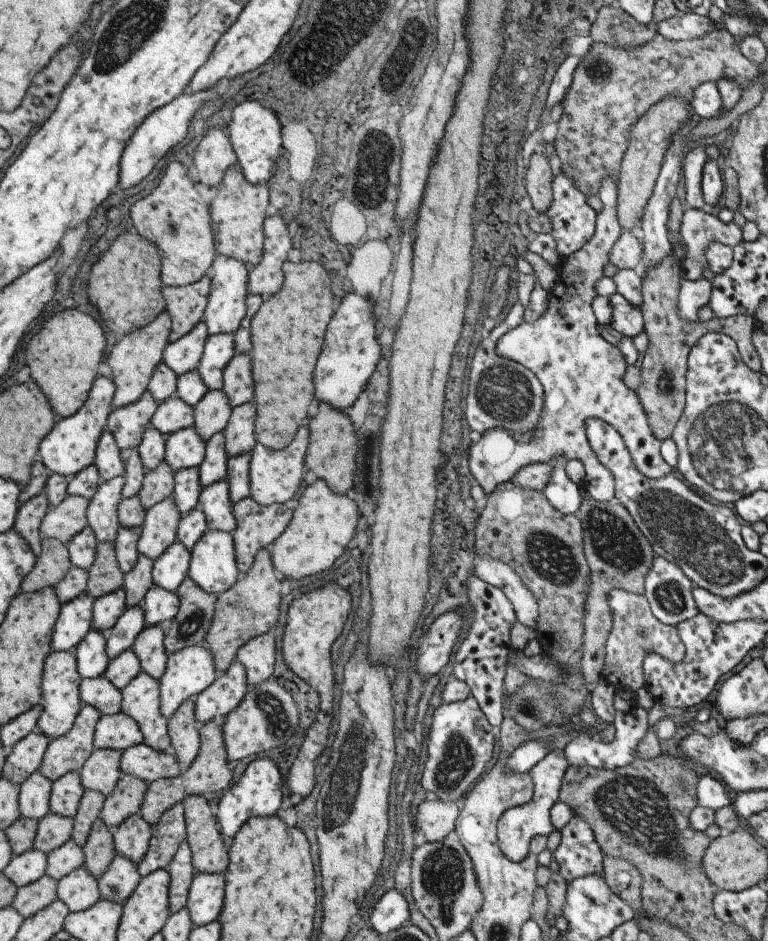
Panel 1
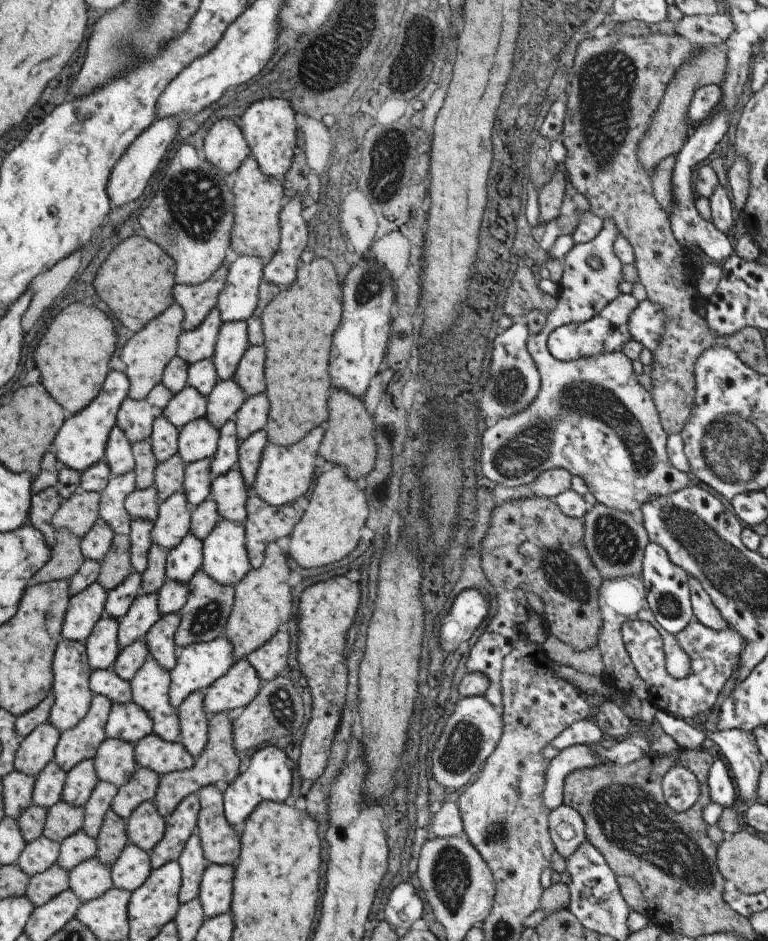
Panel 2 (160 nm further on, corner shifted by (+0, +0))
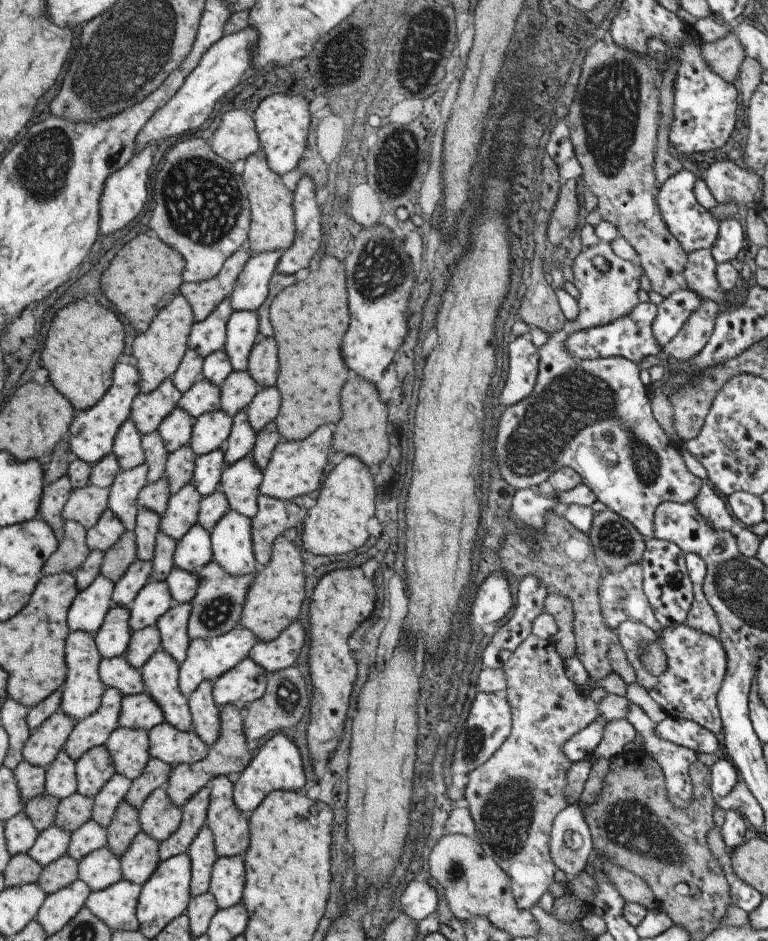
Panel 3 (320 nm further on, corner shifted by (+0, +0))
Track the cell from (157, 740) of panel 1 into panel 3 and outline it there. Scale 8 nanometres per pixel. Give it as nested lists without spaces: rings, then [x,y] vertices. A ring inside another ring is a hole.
[[[158,650],[141,666],[140,674],[143,692],[147,692],[161,708],[163,720],[179,732],[189,732],[192,729],[191,714],[187,698],[177,688],[177,662],[167,656],[167,652]]]

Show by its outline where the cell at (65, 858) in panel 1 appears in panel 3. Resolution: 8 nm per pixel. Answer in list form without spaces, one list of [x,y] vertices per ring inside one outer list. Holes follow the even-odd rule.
[[[87,820],[70,834],[64,854],[75,862],[81,861],[87,854],[106,846],[105,830],[106,828],[95,824],[93,820]]]

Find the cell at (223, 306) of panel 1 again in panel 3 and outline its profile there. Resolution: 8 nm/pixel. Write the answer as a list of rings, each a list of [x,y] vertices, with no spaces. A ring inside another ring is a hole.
[[[267,251],[251,255],[235,278],[228,295],[232,312],[253,312],[261,306],[268,294],[268,283],[281,252]]]

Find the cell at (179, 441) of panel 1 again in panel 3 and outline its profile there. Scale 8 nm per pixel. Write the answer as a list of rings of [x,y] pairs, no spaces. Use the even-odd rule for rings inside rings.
[[[218,409],[193,420],[187,443],[191,452],[199,457],[213,450],[223,449],[231,429],[231,418]]]

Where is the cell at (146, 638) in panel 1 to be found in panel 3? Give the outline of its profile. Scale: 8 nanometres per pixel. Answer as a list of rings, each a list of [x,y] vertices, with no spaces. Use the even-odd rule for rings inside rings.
[[[189,602],[173,604],[157,618],[155,628],[159,634],[159,650],[167,652],[177,664],[185,660],[185,652],[190,639],[187,636],[187,618],[191,611]]]

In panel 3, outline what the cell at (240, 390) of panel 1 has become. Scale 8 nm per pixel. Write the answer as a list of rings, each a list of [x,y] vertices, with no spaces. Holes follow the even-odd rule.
[[[263,338],[253,344],[247,358],[246,371],[259,390],[275,385],[277,348],[273,338]]]

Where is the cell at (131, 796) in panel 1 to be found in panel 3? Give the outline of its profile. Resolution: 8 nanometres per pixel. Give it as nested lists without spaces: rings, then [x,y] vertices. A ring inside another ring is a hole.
[[[150,758],[139,777],[131,781],[123,800],[129,806],[139,809],[143,800],[146,800],[151,792],[154,792],[157,788],[165,787],[170,770],[171,767],[167,766],[165,762]]]

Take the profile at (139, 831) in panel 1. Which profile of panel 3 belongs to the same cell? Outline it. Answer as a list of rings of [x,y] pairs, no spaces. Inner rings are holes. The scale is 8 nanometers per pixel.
[[[165,787],[157,788],[137,809],[139,832],[145,832],[158,844],[166,840],[179,826],[181,809],[169,802]]]

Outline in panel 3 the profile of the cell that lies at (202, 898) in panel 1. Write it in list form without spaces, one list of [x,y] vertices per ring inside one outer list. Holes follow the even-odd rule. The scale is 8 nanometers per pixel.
[[[235,855],[227,858],[219,857],[213,862],[209,878],[208,891],[218,909],[235,905],[241,898],[243,890],[243,858]]]

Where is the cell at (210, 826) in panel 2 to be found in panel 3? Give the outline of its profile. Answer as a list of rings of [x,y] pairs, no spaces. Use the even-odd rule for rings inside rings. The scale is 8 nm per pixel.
[[[227,776],[210,782],[204,825],[211,832],[216,858],[241,855],[249,842],[247,816],[233,806],[231,786]]]

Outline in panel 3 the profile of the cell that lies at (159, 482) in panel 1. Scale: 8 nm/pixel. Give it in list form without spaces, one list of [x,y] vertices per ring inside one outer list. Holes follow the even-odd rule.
[[[188,444],[168,454],[162,476],[167,480],[170,495],[176,494],[185,484],[190,483],[195,458]]]

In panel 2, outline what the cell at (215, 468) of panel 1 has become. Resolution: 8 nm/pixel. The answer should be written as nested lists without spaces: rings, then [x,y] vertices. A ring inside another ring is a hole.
[[[233,418],[225,422],[218,430],[217,449],[209,462],[211,478],[226,474],[229,470],[236,469],[237,448],[240,442],[235,436]]]

